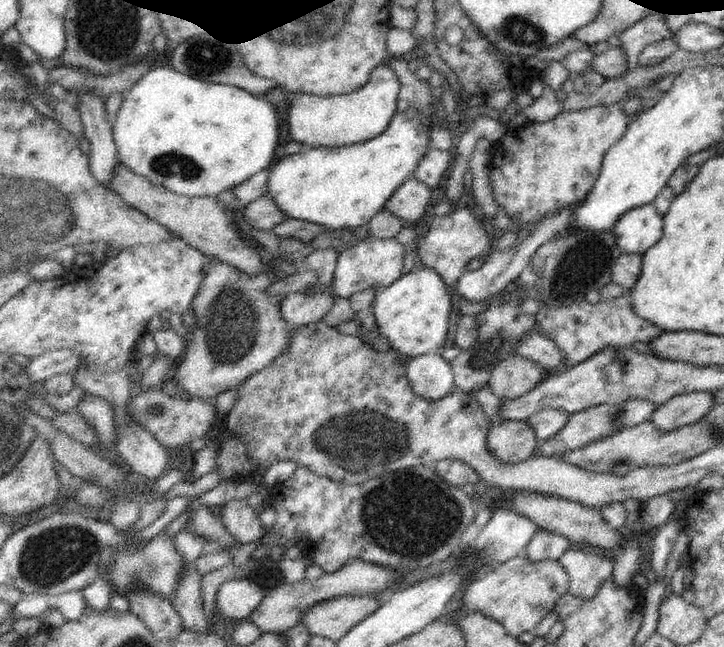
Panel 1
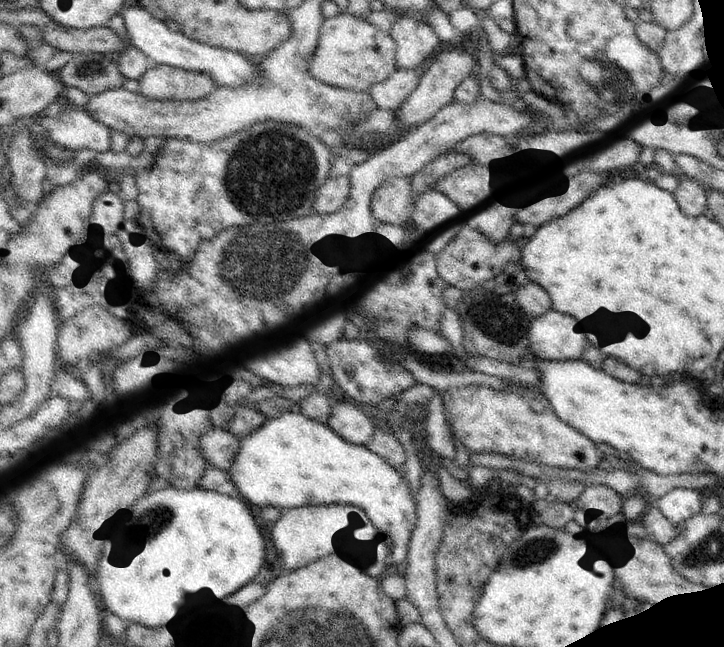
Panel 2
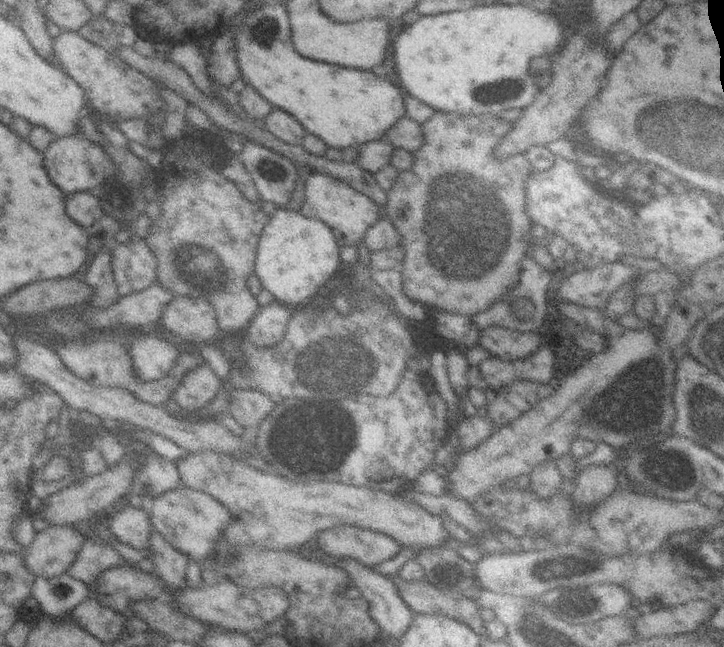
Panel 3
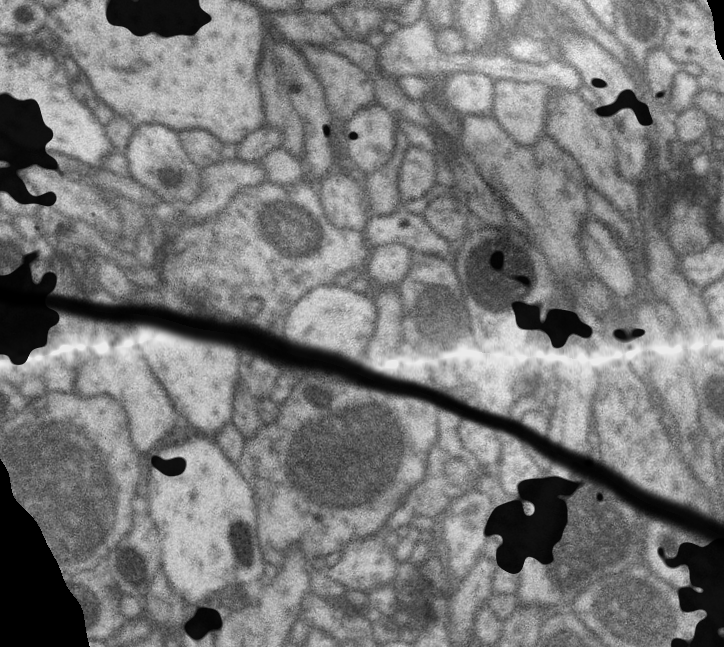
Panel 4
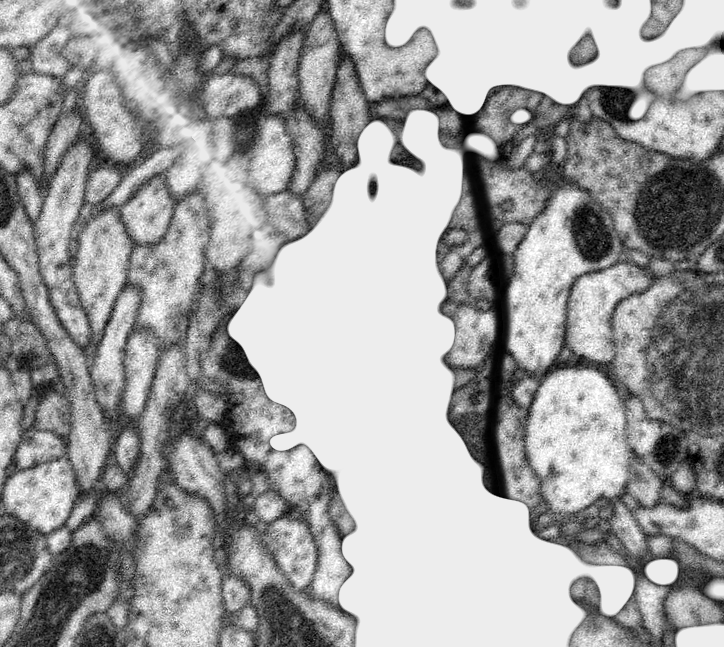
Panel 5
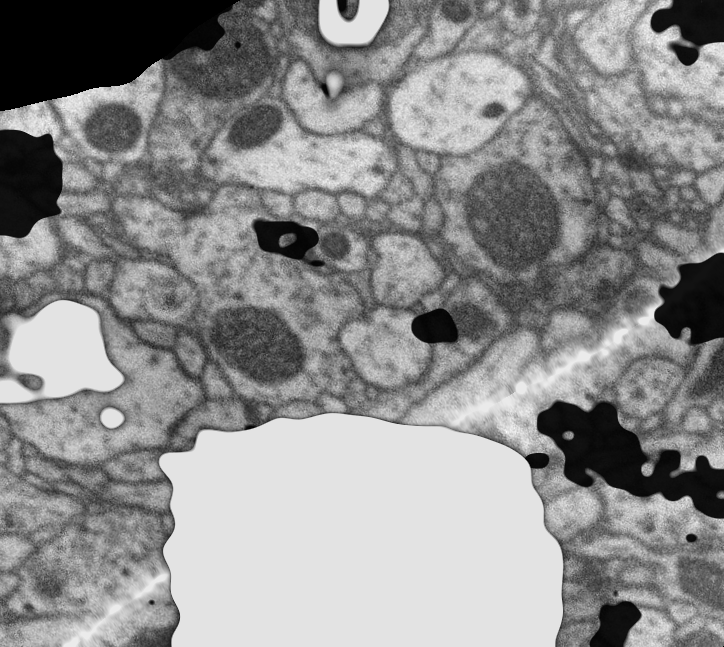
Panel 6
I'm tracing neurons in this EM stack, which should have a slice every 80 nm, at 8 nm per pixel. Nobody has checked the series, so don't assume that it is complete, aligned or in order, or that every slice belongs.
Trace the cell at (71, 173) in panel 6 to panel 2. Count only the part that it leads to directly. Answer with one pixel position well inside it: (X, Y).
(600, 502)

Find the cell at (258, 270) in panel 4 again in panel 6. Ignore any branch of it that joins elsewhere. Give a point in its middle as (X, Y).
(267, 317)

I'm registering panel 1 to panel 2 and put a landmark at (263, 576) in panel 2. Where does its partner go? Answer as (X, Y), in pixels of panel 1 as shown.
(277, 94)

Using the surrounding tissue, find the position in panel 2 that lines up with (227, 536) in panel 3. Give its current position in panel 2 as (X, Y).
(319, 54)

